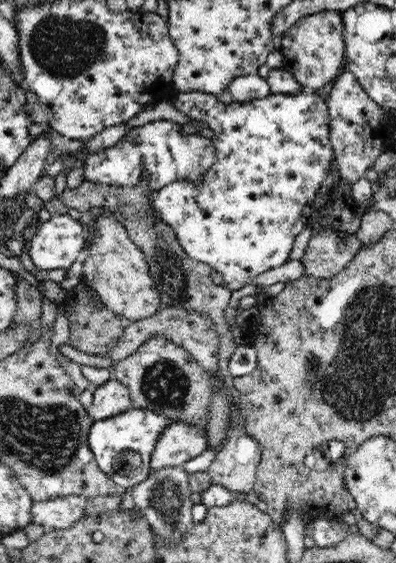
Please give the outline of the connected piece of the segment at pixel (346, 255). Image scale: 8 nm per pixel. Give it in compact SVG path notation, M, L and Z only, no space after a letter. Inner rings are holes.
M322 231L308 242L304 251L305 273L322 279L334 277L362 246L356 235Z

